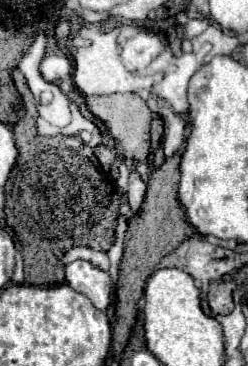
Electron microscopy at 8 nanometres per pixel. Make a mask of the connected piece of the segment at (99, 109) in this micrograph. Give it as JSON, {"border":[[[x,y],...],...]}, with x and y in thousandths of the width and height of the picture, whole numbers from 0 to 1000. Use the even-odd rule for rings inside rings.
{"border":[[[464,254],[464,260],[367,260],[343,265],[351,298],[407,325],[472,391],[472,429],[480,434],[544,434],[544,440],[593,440],[601,429],[601,336],[617,325],[617,309],[601,314],[593,281],[544,260],[544,254]]]}

